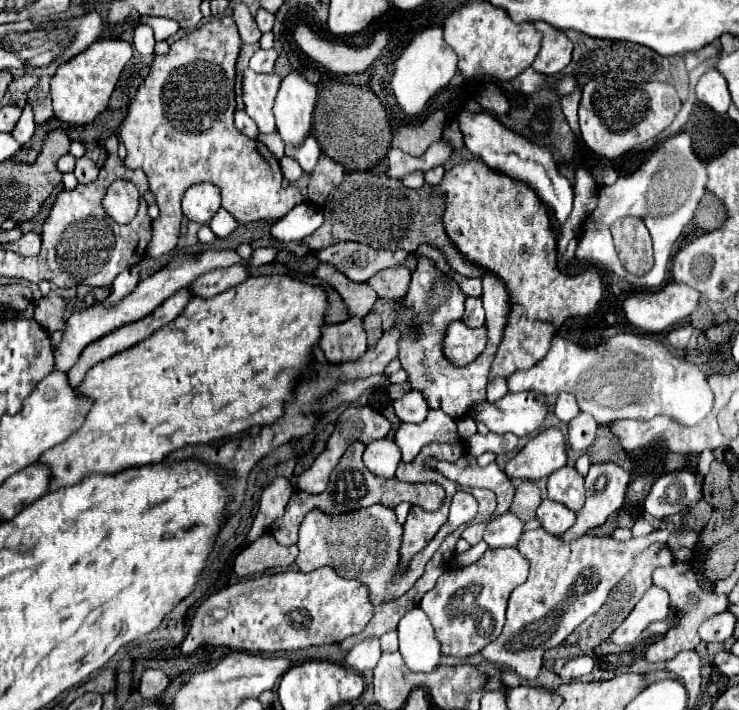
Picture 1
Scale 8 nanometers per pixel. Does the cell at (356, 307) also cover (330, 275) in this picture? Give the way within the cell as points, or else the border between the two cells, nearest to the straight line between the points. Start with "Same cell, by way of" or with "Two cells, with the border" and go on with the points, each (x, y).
Same cell, by way of (347, 292)

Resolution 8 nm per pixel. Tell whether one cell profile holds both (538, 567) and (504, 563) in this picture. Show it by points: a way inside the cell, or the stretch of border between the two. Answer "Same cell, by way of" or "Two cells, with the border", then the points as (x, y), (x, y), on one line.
Two cells, with the border (492, 642), (499, 638), (505, 626), (506, 610), (511, 593), (519, 585), (522, 585), (528, 577), (529, 562), (516, 547)

